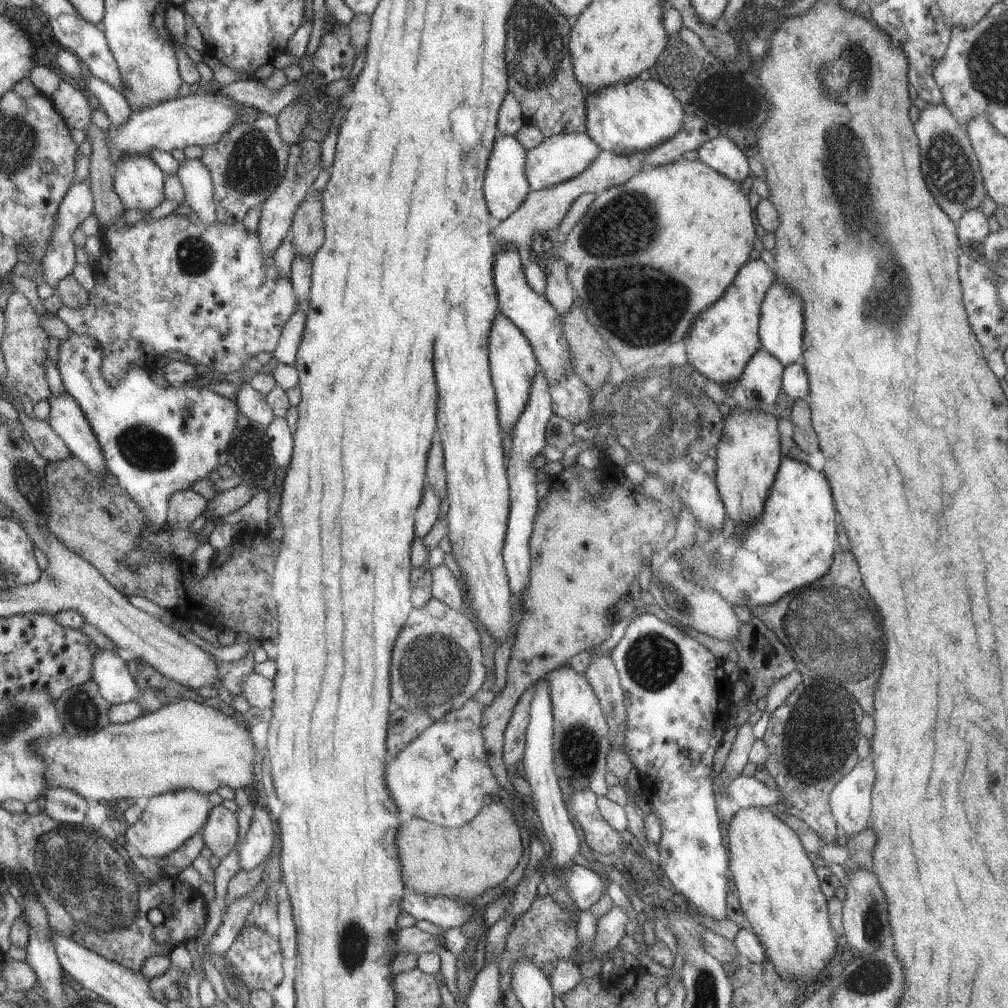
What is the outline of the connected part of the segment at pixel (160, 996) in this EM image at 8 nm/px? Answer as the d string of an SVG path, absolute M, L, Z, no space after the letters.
M169 966L163 974L155 976L147 982L149 994L165 1005L169 1000L182 1000L182 995L179 994L179 988L186 988L185 981L187 976L192 972L179 972L175 966Z

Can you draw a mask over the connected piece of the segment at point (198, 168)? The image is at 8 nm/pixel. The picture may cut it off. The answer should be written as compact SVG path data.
M199 158L181 160L178 162L176 176L185 192L185 203L195 215L195 220L201 222L201 226L217 224L212 182L201 160Z

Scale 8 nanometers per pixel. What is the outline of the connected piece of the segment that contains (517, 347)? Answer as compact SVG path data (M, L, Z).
M497 312L489 334L489 363L490 379L494 387L494 397L498 402L499 422L502 423L504 432L517 424L519 416L526 408L529 400L530 386L533 384L536 358L533 358L531 345L522 333L506 315Z

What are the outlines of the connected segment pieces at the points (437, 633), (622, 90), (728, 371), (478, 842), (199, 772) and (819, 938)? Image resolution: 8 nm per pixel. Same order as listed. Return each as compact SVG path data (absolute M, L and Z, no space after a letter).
M430 598L423 607L415 609L409 614L407 621L402 626L393 646L393 654L391 654L391 703L393 706L401 706L405 710L423 710L431 720L435 721L444 718L451 710L462 709L469 701L469 698L479 690L483 678L485 678L485 666L483 666L483 656L481 656L481 648L479 648L479 634L475 632L475 628L469 618L463 612L456 611L448 607L446 603L439 602L437 599Z
M637 76L630 81L587 93L586 115L587 136L601 151L623 156L662 144L682 128L681 104L673 100L669 88L665 88L657 79L646 76Z
M760 258L746 262L722 296L693 318L689 332L682 338L687 364L719 385L738 379L746 362L759 348L760 340L757 338L759 304L764 300L763 292L774 281L773 272Z
M495 800L483 806L466 825L455 829L437 826L421 818L406 817L397 833L396 843L402 882L406 884L408 891L429 897L471 900L483 894L487 888L501 884L521 858L521 838L513 813L505 808L503 802Z
M189 699L170 701L168 705L164 705L161 709L153 713L145 713L127 723L111 723L100 732L97 732L97 734L93 734L93 736L83 738L81 736L72 736L67 731L64 731L61 732L61 734L53 734L53 737L47 736L39 738L35 746L39 756L41 756L47 764L47 789L69 788L69 790L79 792L85 800L92 803L111 803L116 800L135 800L137 798L147 798L149 800L157 795L175 792L176 790L193 790L199 793L211 793L221 787L228 787L233 791L237 788L245 789L251 784L251 780L253 780L253 766L255 766L255 758L253 758L253 756L255 756L255 750L253 750L249 732L247 732L241 724L237 724L237 721L233 722L233 718L225 716L225 714L221 714L221 712L217 712L217 710L204 706L203 704L197 704L197 702L193 702L193 700Z
M743 807L733 814L728 824L727 850L730 851L730 868L738 902L751 930L765 949L778 975L786 981L799 981L800 986L814 982L815 974L827 964L833 954L835 938L831 934L828 900L821 892L819 882L813 874L811 861L799 837L784 822L779 822L770 809Z

